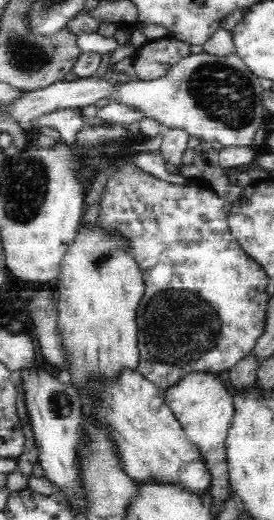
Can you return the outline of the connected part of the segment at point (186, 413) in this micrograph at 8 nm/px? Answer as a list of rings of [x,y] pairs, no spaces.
[[[191,373],[181,379],[175,387],[165,390],[167,406],[177,418],[190,443],[196,447],[206,472],[209,474],[213,495],[217,502],[225,502],[231,494],[228,482],[228,465],[225,441],[235,417],[234,398],[228,384],[219,380],[219,376]]]

